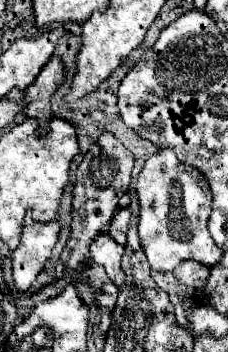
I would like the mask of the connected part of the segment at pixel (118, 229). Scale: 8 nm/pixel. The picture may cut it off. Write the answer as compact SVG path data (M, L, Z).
M120 208L120 210L114 214L114 218L112 218L110 226L108 226L108 234L110 234L118 244L122 244L122 246L126 244L126 232L128 232L130 220L132 220L132 212L130 212L128 208Z

